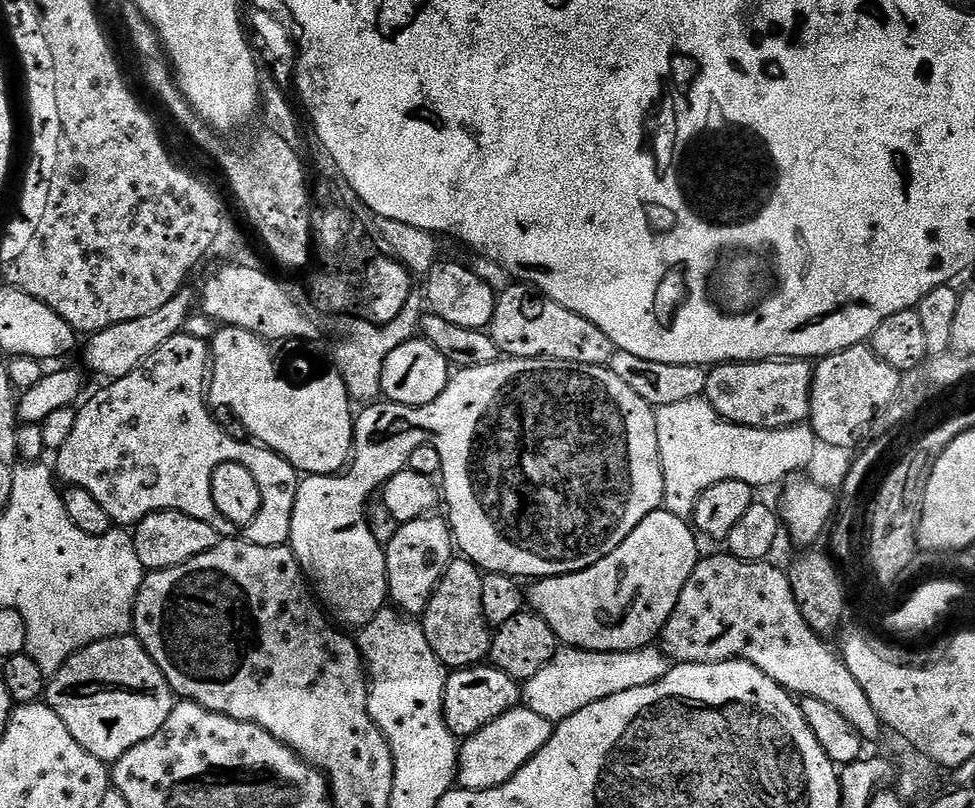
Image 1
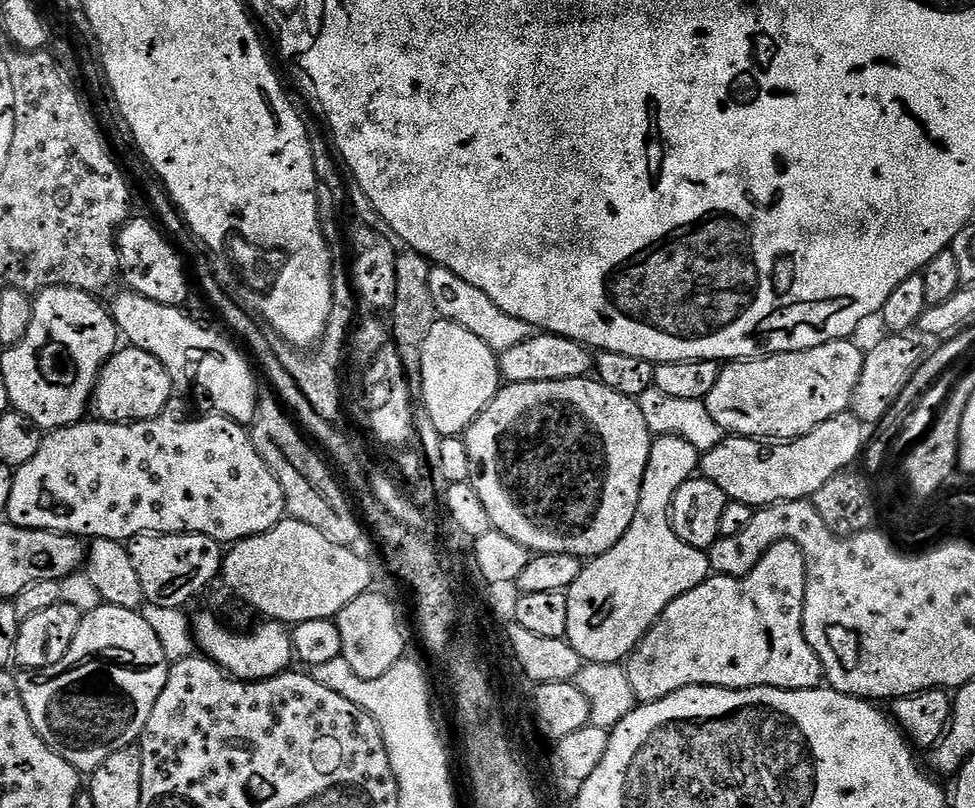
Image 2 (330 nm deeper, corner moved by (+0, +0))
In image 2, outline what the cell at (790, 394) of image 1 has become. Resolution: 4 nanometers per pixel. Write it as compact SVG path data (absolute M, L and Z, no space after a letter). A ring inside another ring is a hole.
M855 339L847 340L831 340L822 346L814 346L808 348L805 352L778 352L763 358L753 358L750 360L737 360L729 363L727 366L721 367L720 377L718 378L718 386L714 386L714 390L710 390L707 398L708 409L714 418L714 422L718 422L718 426L725 432L734 436L754 436L769 442L779 442L782 440L797 440L800 436L805 436L813 432L822 422L826 422L831 416L837 416L843 412L849 411L852 406L852 395L858 386L858 380L862 378L864 360L866 357L865 349L856 345Z

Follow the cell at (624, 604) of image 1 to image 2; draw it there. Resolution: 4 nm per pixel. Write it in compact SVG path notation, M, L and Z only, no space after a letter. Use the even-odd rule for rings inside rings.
M660 434L653 439L634 522L630 522L626 534L610 550L585 563L578 582L567 590L570 618L566 639L578 650L581 661L589 664L627 661L662 610L674 598L708 579L707 551L682 542L672 525L674 494L678 494L678 486L697 475L701 459L702 453L690 446L686 438Z

